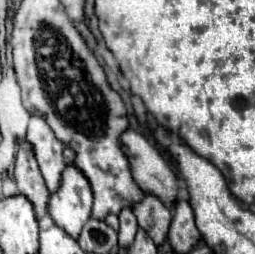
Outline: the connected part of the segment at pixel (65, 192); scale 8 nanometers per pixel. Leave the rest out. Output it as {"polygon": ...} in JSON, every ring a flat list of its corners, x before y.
{"polygon":[[64,147,64,171,62,183,58,191,54,191,48,199,48,213,56,225,66,229,70,237,78,237,84,223,90,219,92,211,92,189,86,175,74,165,76,151,72,147]]}

